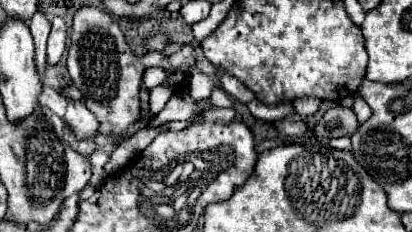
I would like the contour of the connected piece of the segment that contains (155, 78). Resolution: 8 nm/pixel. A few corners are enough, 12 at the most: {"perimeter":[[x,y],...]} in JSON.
{"perimeter":[[150,67],[144,72],[141,87],[152,90],[166,73]]}

